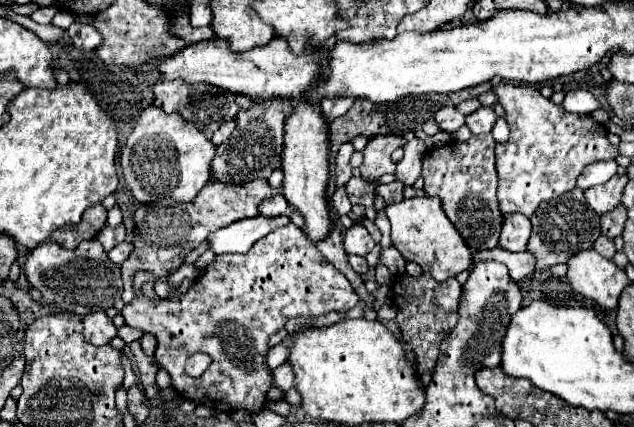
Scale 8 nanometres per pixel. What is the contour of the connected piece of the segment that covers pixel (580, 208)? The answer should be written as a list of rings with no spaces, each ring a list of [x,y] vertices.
[[[575,187],[573,191],[543,201],[533,217],[531,217],[533,229],[531,229],[531,237],[527,243],[527,251],[535,257],[535,271],[545,271],[557,263],[567,263],[575,253],[591,249],[595,239],[601,235],[599,229],[599,215],[587,205],[583,191],[579,187]]]

